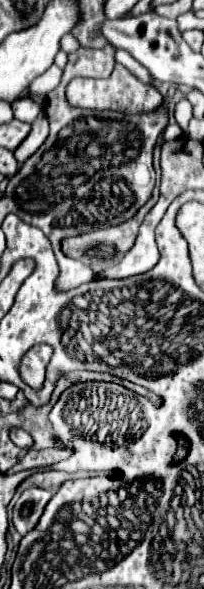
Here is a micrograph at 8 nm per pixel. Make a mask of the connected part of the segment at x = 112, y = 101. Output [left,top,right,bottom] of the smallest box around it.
[67,65,163,113]

